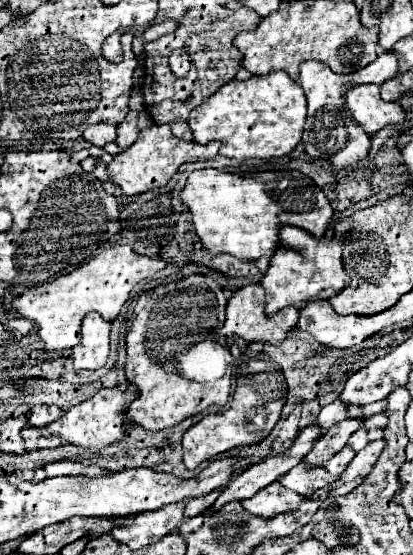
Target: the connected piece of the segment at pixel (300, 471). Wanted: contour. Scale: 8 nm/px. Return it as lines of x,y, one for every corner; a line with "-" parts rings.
302,461
290,473
286,473
282,479
278,479
278,483
282,483
286,489
298,491
302,497
306,497
306,495
310,495
310,493
314,493
318,489
324,489
334,479
338,479
338,477
332,477
324,467
308,471
306,463

